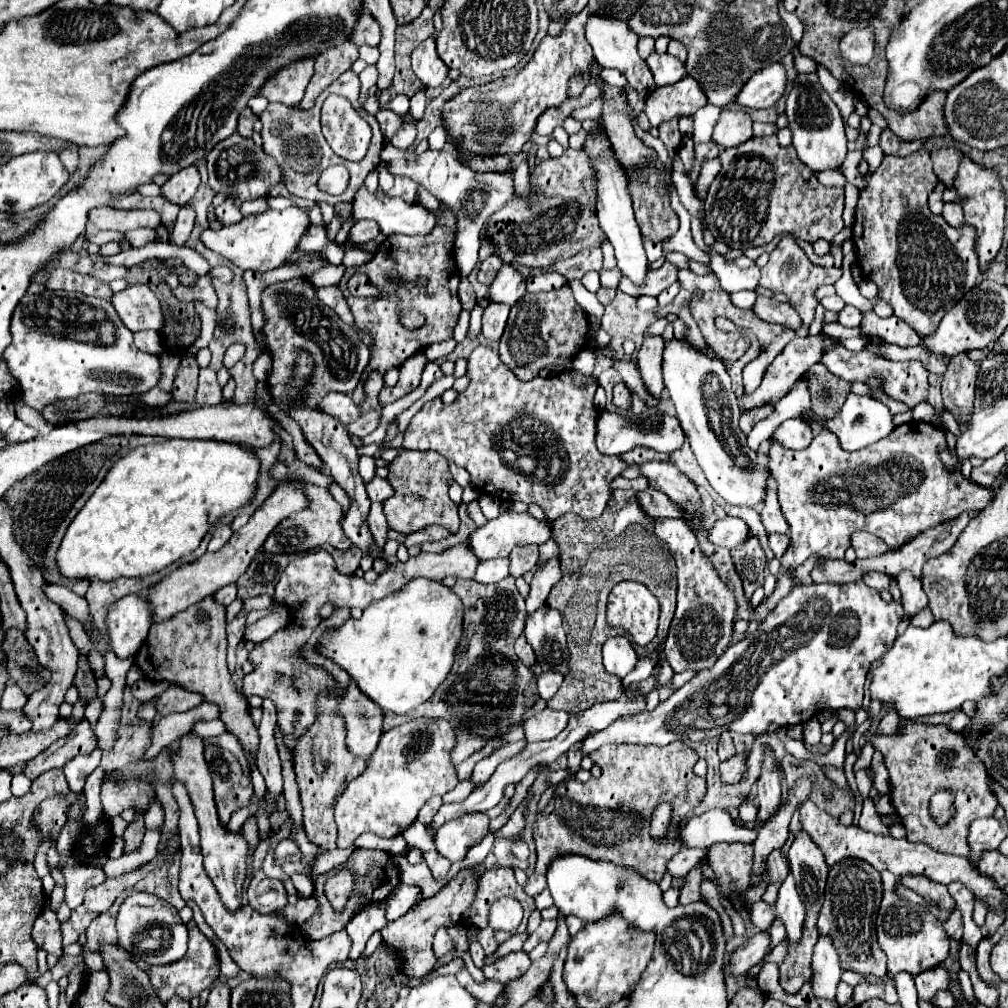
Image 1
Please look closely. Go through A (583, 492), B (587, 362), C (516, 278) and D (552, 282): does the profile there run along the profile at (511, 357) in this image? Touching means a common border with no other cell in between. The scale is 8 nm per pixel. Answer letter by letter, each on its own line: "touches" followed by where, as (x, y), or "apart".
A: touches (511, 370)
B: touches (578, 353)
C: touches (520, 300)
D: touches (549, 291)

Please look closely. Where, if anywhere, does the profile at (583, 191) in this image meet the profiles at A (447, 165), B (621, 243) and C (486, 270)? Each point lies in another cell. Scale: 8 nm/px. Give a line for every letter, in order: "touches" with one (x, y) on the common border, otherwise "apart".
A: touches (495, 212)
B: touches (596, 192)
C: touches (500, 258)

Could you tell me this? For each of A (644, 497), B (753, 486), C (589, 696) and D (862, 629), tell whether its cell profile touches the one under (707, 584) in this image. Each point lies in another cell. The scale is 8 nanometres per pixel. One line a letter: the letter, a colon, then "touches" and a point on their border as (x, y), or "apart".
A: touches (666, 516)
B: apart
C: touches (675, 575)
D: touches (714, 662)

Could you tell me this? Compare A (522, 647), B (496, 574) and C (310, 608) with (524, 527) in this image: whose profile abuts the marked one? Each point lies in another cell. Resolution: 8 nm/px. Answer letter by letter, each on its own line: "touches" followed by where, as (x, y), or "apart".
A: apart
B: touches (494, 558)
C: touches (473, 552)

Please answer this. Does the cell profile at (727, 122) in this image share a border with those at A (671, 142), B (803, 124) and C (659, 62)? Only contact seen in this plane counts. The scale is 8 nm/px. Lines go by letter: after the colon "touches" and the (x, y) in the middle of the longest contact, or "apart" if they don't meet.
A: apart
B: apart
C: apart

